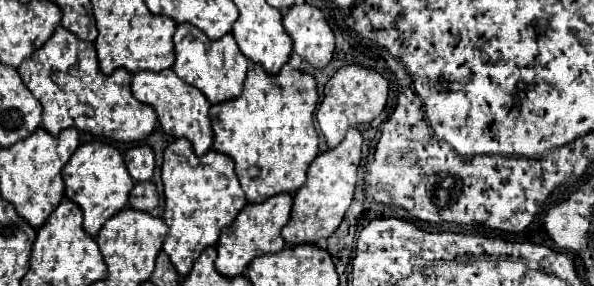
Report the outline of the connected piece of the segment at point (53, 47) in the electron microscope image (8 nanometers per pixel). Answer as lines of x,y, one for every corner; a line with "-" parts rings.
57,26
51,38
33,56
29,56
17,72
25,86
41,102
43,128
53,136
57,136
63,128
75,126
95,136
121,142
143,142
157,126
153,108
133,98
131,74
125,68
117,68
109,76
103,74
97,64
93,42
79,40
63,26

